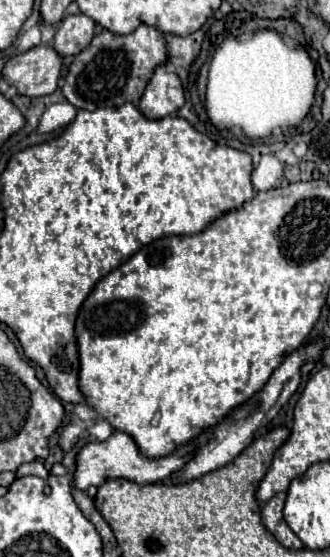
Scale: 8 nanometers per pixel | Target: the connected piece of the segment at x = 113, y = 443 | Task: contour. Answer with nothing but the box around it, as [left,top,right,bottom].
[74,432,192,490]

